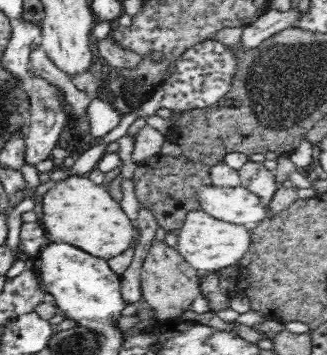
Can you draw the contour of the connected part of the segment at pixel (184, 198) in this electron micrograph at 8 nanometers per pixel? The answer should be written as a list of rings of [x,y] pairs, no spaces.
[[[158,153],[144,159],[137,165],[135,179],[135,193],[139,203],[144,203],[152,209],[156,222],[162,228],[175,232],[182,226],[185,214],[198,209],[195,197],[197,190],[211,184],[209,166],[198,159],[182,157],[182,154],[170,156],[170,154]]]

